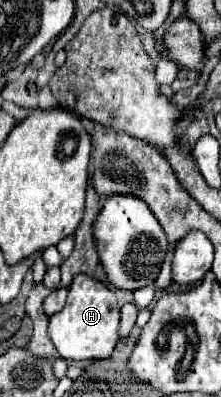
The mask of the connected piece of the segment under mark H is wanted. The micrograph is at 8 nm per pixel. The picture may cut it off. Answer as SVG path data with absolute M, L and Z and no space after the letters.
M76 274L68 288L66 306L58 314L50 316L48 336L62 358L100 360L108 358L116 348L116 342L120 338L118 322L120 322L120 308L114 290L96 278L90 278L86 274Z

